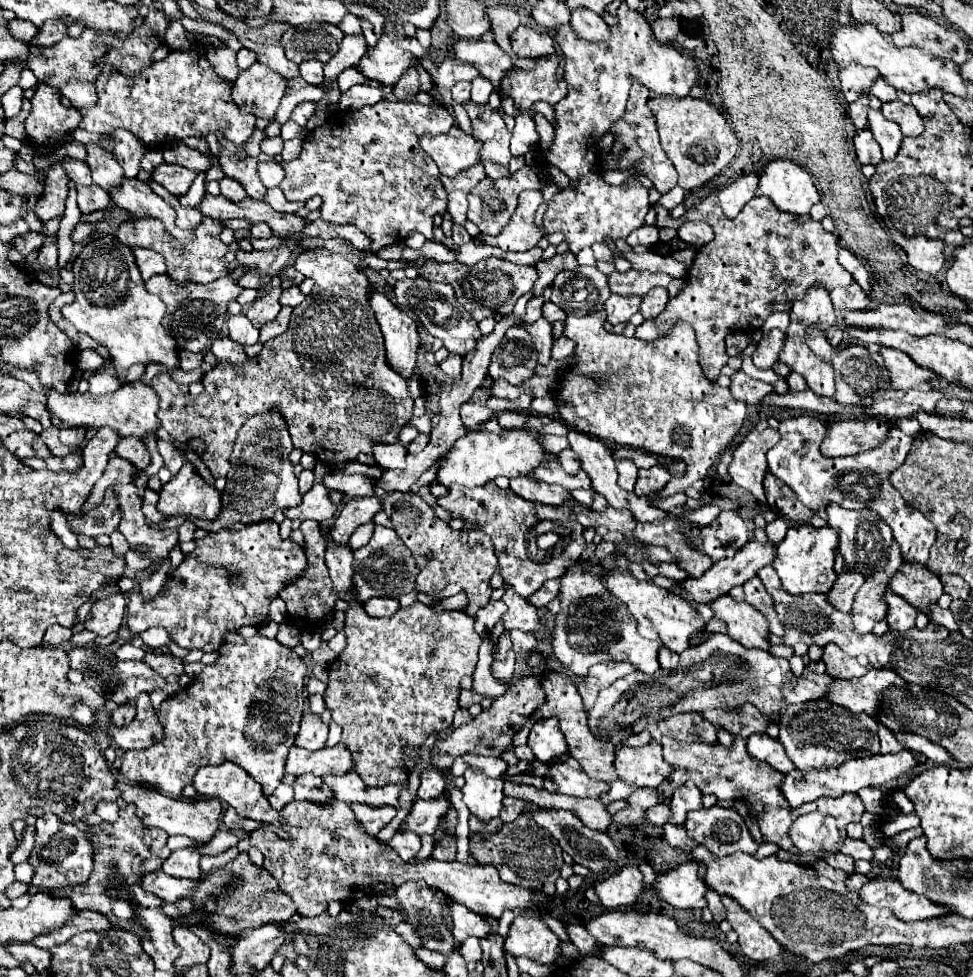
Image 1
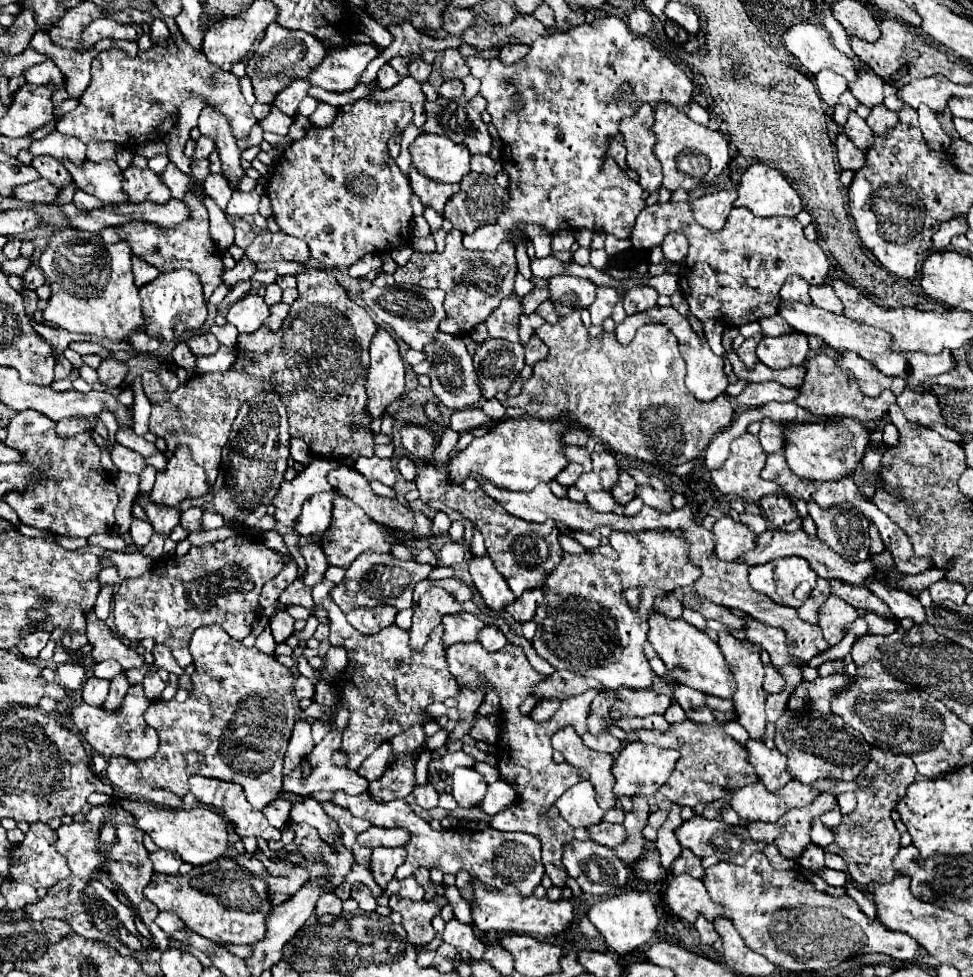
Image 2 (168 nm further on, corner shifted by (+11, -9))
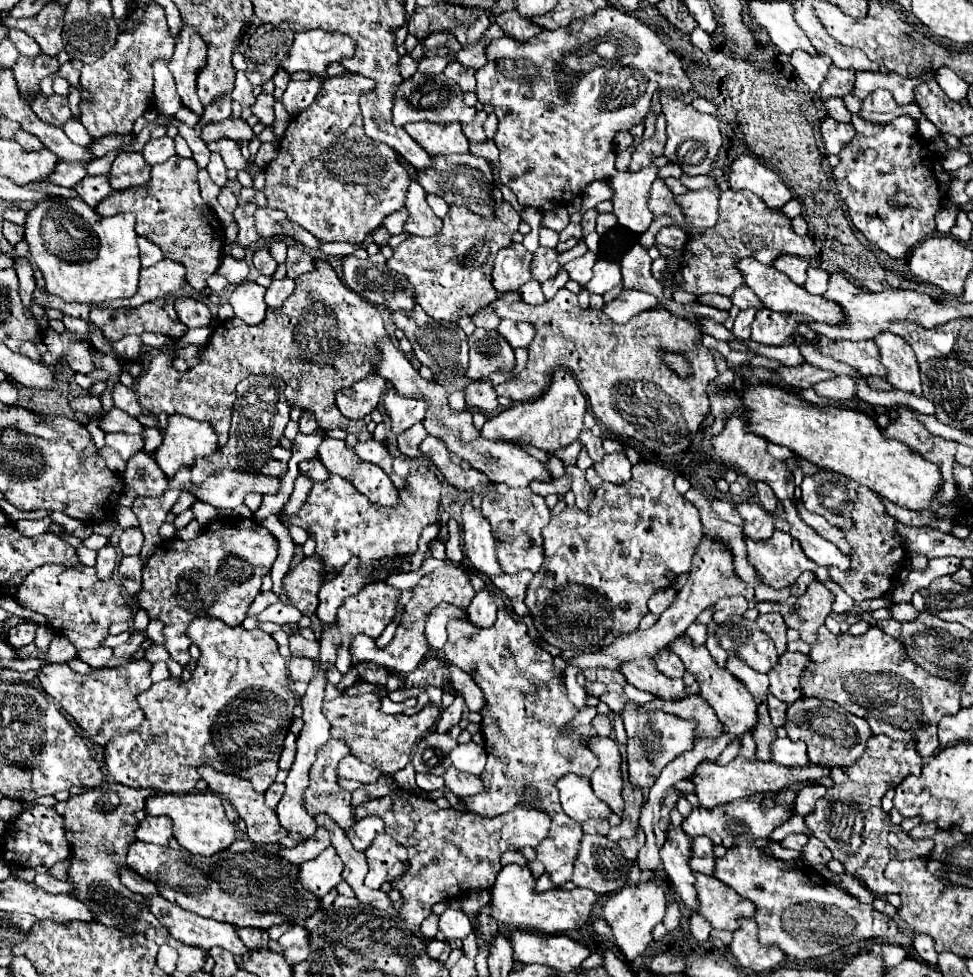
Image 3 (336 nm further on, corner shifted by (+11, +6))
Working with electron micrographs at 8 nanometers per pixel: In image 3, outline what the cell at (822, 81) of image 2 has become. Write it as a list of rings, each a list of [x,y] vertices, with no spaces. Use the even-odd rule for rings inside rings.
[[[793,52],[791,54],[791,66],[795,68],[795,74],[813,90],[819,92],[819,86],[823,84],[823,76],[827,76],[827,68],[831,68],[829,56],[813,56],[809,52]]]

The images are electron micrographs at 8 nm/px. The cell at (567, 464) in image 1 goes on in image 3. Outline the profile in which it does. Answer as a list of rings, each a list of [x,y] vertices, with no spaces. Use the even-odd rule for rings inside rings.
[[[575,442],[575,444],[567,446],[567,448],[561,448],[561,450],[559,450],[559,454],[555,454],[555,456],[557,456],[559,460],[563,460],[563,462],[565,462],[565,466],[573,466],[573,464],[577,462],[579,450],[581,450],[581,444],[579,444],[579,442]]]

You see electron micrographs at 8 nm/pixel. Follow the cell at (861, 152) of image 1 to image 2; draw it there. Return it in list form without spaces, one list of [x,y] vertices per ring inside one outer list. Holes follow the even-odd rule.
[[[843,133],[837,135],[837,161],[841,169],[849,169],[849,171],[857,171],[859,167],[863,167],[865,163],[865,153],[859,151]]]

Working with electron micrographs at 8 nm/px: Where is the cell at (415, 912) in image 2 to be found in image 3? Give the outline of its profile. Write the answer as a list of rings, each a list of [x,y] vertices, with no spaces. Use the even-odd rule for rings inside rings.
[[[531,788],[525,790],[523,806],[497,818],[483,818],[453,808],[441,810],[433,800],[423,800],[407,790],[395,790],[383,798],[363,802],[353,812],[357,818],[381,816],[387,824],[385,832],[409,850],[411,868],[393,880],[391,886],[401,892],[403,906],[399,916],[413,932],[431,914],[433,904],[447,902],[449,896],[457,898],[461,892],[473,888],[491,890],[501,870],[501,856],[509,850],[519,852],[525,846],[537,848],[547,838],[551,824],[549,816],[535,804],[535,792]]]

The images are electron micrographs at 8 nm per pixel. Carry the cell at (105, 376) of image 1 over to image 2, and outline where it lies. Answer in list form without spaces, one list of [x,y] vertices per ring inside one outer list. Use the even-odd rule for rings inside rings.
[[[103,359],[97,373],[99,373],[99,381],[105,383],[107,387],[119,387],[125,381],[125,377],[129,375],[129,367],[125,361]]]

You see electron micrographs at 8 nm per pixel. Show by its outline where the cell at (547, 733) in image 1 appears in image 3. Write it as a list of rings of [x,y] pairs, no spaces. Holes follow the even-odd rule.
[[[503,610],[497,612],[497,622],[491,628],[479,630],[469,620],[455,620],[449,622],[447,634],[445,654],[449,662],[467,672],[487,698],[487,708],[481,712],[481,732],[487,750],[487,766],[481,774],[485,792],[463,798],[465,806],[469,812],[495,818],[519,806],[523,788],[535,788],[543,812],[551,818],[551,834],[539,844],[537,858],[553,884],[561,886],[571,880],[583,830],[577,820],[571,820],[563,812],[555,784],[569,772],[587,778],[593,774],[599,760],[579,738],[595,734],[595,730],[591,730],[591,726],[581,726],[565,738],[559,736],[559,730],[571,722],[579,708],[569,702],[564,682],[553,673],[554,657],[537,648],[529,638],[527,628],[513,622]]]

